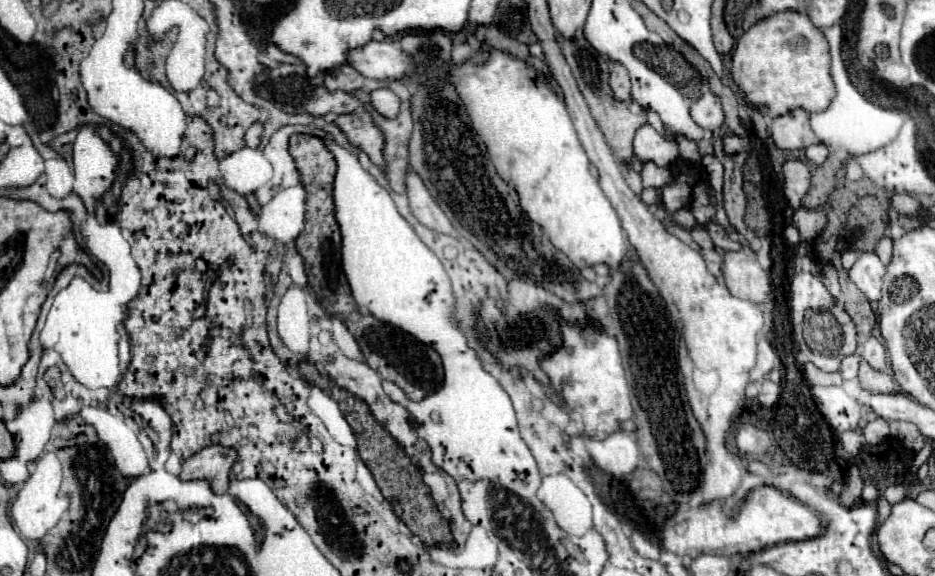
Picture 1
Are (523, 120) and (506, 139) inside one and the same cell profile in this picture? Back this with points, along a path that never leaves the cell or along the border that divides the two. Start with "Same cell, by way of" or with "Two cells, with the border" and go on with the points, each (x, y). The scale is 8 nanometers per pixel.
Same cell, by way of (518, 132)

